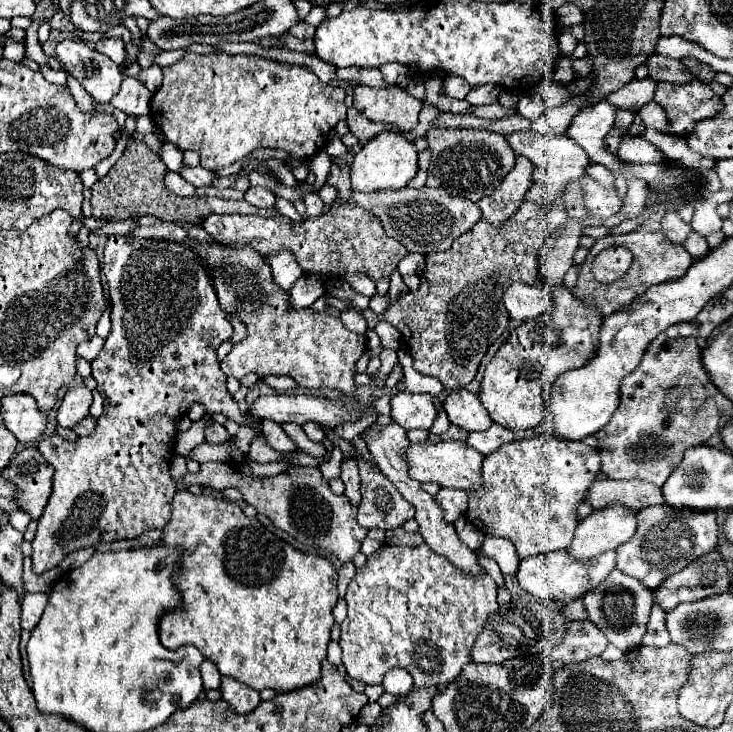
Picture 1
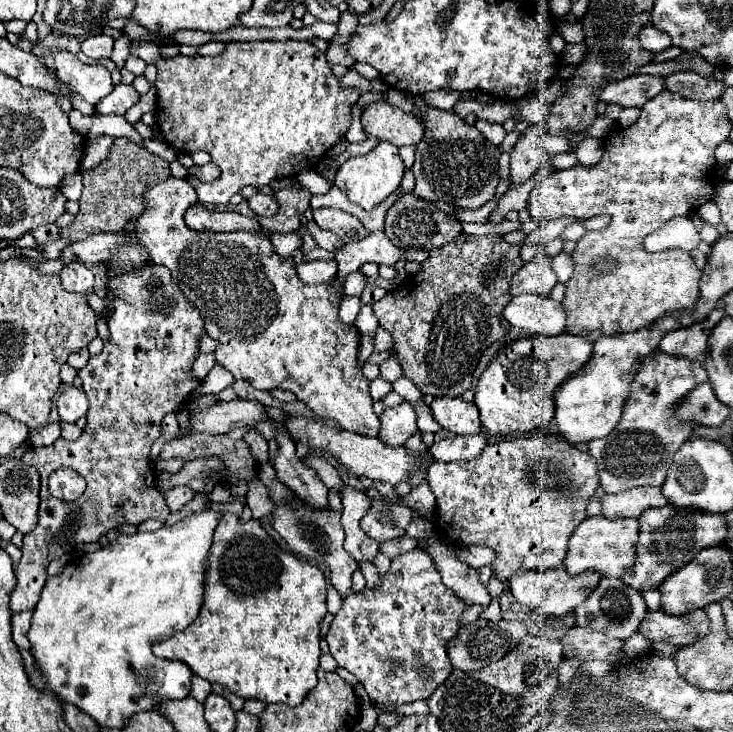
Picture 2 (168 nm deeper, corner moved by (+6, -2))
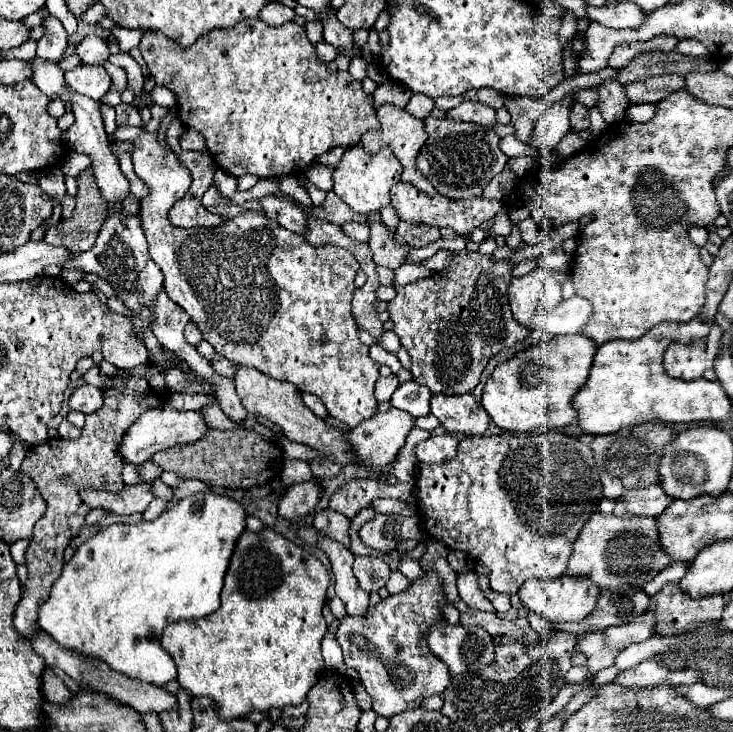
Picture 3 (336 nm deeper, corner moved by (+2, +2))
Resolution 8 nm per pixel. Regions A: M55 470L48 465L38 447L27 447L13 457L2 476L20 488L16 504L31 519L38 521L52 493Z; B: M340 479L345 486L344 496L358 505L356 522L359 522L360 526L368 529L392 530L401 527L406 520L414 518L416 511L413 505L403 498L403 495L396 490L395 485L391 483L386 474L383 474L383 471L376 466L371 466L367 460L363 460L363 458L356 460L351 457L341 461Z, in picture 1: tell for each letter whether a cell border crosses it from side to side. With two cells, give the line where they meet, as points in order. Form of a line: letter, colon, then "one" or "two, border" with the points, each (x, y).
A: one
B: two, border (357, 460), (360, 477), (360, 502), (357, 504)

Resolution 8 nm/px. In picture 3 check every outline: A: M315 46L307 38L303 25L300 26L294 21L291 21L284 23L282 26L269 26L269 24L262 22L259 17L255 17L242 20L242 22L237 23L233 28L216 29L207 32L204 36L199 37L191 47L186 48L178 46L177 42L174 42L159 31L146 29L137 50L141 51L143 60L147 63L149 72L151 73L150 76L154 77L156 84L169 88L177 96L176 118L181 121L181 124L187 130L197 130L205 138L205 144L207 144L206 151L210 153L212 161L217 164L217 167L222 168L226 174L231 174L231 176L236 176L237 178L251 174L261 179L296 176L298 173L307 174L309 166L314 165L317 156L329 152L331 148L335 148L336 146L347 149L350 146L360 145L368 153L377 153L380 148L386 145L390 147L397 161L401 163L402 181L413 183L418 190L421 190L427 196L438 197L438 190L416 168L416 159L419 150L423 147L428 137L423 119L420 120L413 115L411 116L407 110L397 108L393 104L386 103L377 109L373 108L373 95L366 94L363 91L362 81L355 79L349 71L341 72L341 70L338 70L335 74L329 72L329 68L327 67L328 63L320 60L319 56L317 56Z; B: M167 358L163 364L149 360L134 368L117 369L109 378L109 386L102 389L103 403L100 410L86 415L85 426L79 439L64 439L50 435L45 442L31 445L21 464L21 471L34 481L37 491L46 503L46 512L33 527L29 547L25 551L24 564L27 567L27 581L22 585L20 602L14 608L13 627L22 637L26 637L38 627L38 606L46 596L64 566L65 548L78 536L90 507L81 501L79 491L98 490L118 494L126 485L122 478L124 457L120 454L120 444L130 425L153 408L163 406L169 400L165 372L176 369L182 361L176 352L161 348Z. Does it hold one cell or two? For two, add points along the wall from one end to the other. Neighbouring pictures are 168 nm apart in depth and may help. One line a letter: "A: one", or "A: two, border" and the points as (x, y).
A: two, border (376, 109), (377, 126), (368, 129), (362, 135), (359, 141), (360, 144)
B: one

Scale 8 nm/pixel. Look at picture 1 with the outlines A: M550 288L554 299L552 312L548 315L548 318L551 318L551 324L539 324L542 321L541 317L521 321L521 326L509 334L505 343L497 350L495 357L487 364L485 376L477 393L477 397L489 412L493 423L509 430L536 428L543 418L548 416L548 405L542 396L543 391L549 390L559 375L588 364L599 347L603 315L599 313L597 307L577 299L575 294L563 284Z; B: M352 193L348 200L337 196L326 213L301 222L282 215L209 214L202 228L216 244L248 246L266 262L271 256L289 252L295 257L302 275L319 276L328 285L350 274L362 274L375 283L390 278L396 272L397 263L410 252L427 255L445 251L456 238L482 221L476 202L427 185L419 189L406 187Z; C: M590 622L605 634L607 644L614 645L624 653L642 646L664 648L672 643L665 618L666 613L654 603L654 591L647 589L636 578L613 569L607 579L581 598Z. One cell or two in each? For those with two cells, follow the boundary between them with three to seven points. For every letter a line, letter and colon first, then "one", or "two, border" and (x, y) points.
A: one
B: two, border (330, 208), (348, 205), (360, 206), (373, 215), (384, 231), (398, 239), (409, 252)
C: two, border (653, 602), (645, 632), (642, 636), (642, 644)

